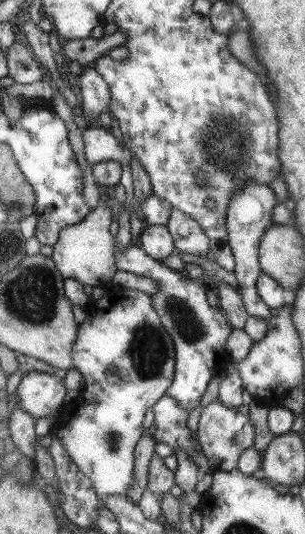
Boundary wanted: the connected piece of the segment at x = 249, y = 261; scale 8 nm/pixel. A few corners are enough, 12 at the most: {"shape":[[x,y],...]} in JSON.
{"shape":[[254,182],[232,192],[228,237],[247,313],[270,319],[258,295],[258,248],[276,194]]}

